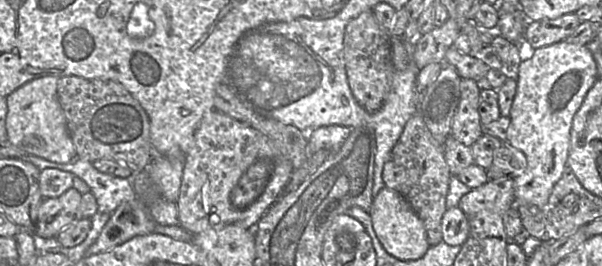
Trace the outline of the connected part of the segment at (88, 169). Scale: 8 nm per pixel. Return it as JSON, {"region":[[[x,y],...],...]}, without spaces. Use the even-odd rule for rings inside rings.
{"region":[[[23,155],[19,159],[32,163],[40,171],[47,168],[55,168],[70,172],[81,178],[90,187],[90,192],[95,196],[98,207],[97,212],[99,213],[112,214],[123,202],[137,198],[130,179],[102,173],[91,162],[78,157],[64,164],[48,161],[33,155]]]}

